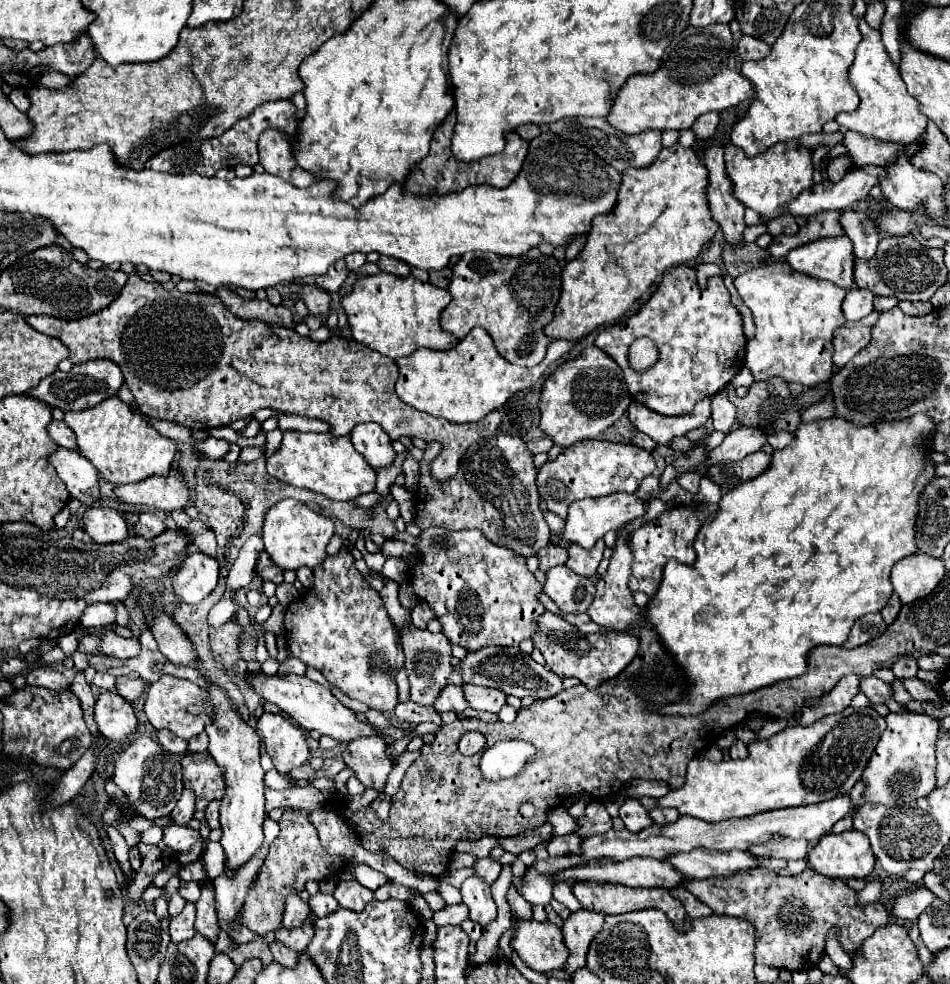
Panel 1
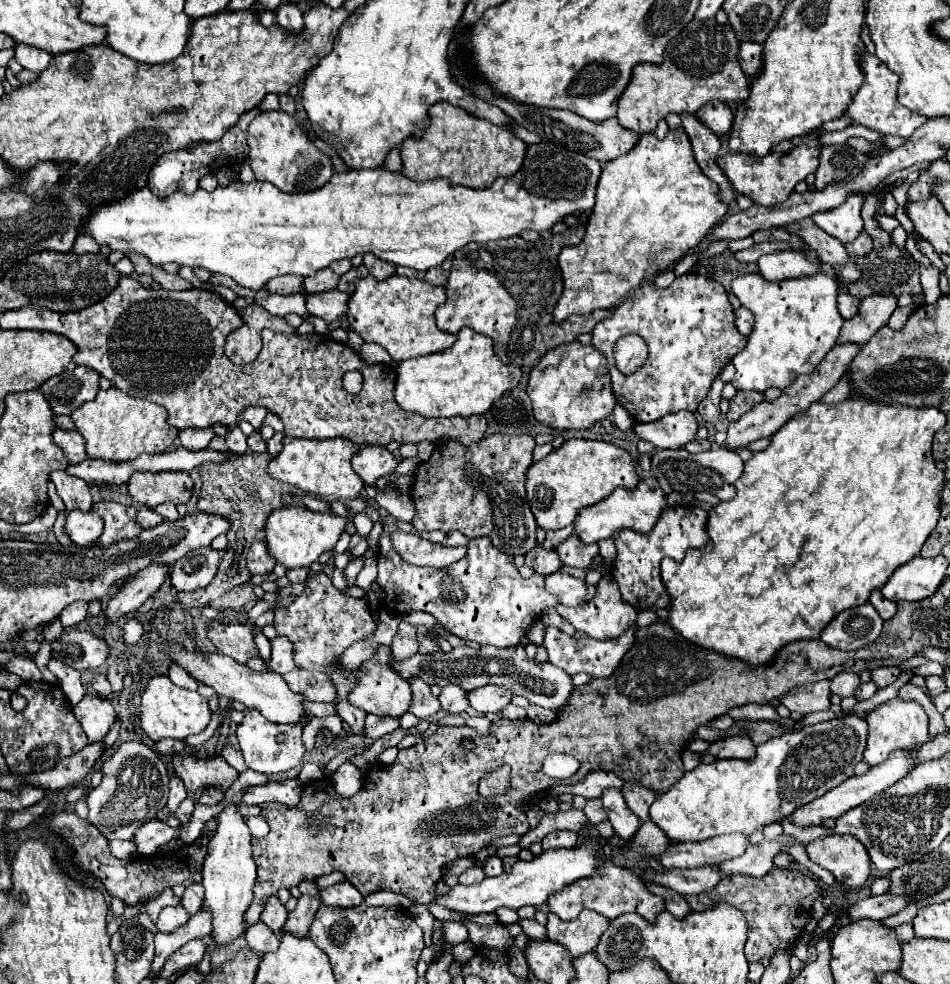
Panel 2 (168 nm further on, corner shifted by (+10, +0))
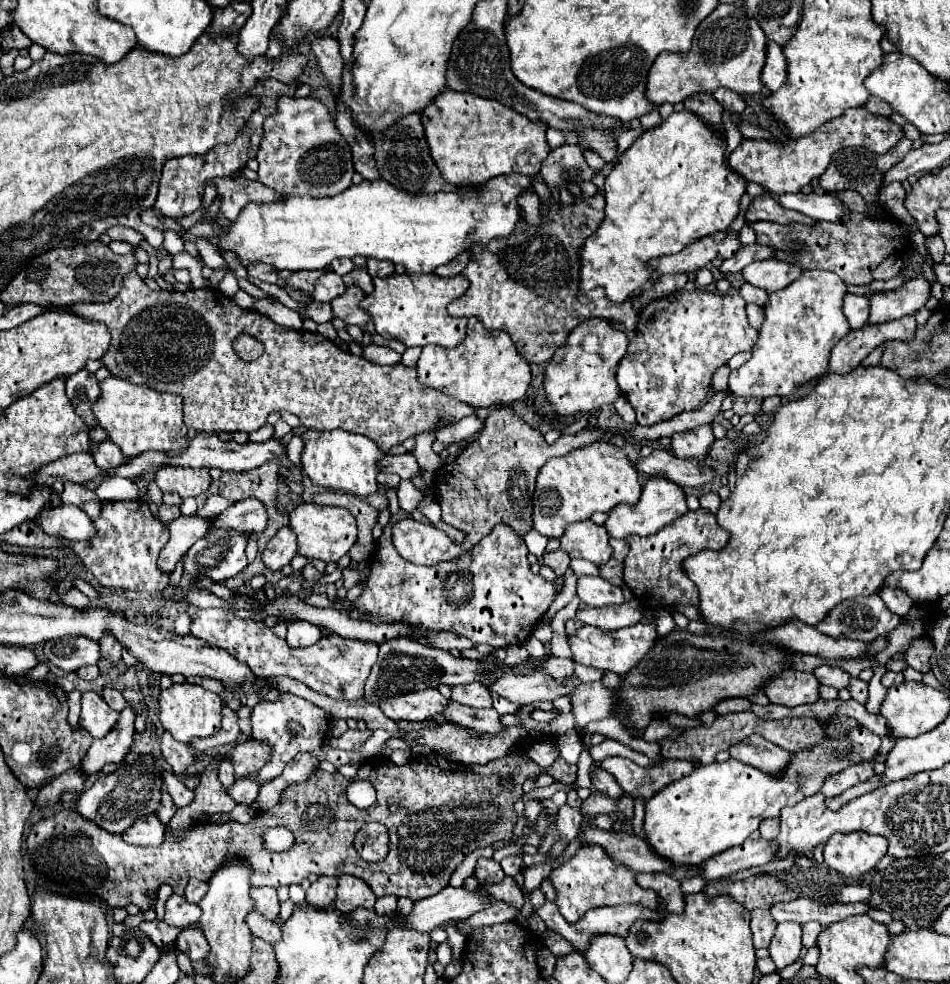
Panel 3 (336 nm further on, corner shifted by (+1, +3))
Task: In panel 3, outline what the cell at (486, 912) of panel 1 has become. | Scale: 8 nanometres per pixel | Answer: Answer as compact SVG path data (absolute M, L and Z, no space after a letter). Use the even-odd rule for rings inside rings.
M478 859L474 875L480 883L500 883L504 879L500 863L496 863L492 859Z

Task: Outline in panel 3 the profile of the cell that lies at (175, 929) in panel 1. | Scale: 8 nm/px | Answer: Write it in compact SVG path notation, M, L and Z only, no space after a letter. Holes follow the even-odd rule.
M172 895L168 901L166 901L166 915L164 915L164 921L172 927L190 927L194 923L198 923L202 915L202 909L198 909L198 905L190 905L184 897L180 895Z

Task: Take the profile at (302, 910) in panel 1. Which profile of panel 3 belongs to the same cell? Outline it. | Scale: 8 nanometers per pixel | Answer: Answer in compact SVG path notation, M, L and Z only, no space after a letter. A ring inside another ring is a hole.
M252 887L252 897L256 903L256 911L262 913L270 921L278 921L280 915L280 901L276 895L276 889L272 887Z

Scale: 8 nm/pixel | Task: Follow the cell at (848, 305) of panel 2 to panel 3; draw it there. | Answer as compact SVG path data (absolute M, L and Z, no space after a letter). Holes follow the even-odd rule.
M848 293L844 297L844 315L846 315L846 319L848 319L848 323L850 323L852 329L860 329L860 327L866 325L868 311L870 311L868 297L852 295L852 293Z

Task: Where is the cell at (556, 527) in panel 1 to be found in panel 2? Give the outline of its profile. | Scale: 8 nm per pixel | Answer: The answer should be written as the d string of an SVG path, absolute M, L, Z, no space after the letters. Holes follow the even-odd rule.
M573 524L560 530L547 531L542 546L547 550L556 548L559 544L561 544L561 542L564 542L571 534L573 534L573 532L574 532Z

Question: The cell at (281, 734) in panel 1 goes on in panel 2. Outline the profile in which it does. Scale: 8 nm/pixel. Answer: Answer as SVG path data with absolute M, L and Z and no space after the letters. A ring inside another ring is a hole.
M257 710L245 712L245 718L237 728L237 740L239 740L239 746L241 746L247 766L255 772L261 772L261 774L279 774L279 772L287 772L291 768L297 768L301 764L303 754L305 754L305 746L301 740L303 728L305 728L303 724L269 722Z

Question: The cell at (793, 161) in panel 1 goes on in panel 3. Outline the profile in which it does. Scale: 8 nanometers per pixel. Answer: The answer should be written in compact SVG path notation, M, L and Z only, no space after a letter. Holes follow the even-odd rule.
M864 107L850 109L832 121L826 121L816 131L800 137L788 139L786 143L770 143L760 139L744 139L728 157L734 171L738 171L746 181L758 183L770 197L782 197L786 193L798 193L804 185L808 185L814 177L820 177L832 155L844 147L866 147L878 155L886 153L902 139L900 125L890 123L886 117L876 117L868 113Z

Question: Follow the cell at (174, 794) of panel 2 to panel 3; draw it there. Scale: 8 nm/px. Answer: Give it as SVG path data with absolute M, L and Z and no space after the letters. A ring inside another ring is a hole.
M170 733L162 735L162 755L178 777L184 777L188 771L188 765L196 759L194 751L184 743L178 743L174 737L170 737Z

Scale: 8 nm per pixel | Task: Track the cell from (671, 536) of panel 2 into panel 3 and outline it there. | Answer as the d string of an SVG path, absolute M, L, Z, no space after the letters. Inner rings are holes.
M704 509L688 511L674 523L660 529L656 535L626 537L630 553L624 561L624 583L630 587L634 597L646 607L674 607L674 605L698 605L696 585L682 573L682 559L702 551L702 549L722 549L728 545L730 533L720 529L716 515Z

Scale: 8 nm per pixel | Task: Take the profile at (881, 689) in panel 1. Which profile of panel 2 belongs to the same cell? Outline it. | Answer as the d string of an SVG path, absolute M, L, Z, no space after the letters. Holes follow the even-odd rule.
M841 672L841 676L835 676L835 678L829 682L829 688L831 688L833 694L839 694L839 696L843 698L843 696L853 696L859 684L861 684L861 680L859 680L857 674Z

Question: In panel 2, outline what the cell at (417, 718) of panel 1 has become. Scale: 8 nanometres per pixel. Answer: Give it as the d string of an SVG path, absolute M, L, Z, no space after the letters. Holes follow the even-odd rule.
M367 714L367 724L365 724L365 730L363 730L363 736L371 738L371 740L377 740L377 738L393 732L397 726L399 726L399 720L395 720L391 716L379 718L379 716Z

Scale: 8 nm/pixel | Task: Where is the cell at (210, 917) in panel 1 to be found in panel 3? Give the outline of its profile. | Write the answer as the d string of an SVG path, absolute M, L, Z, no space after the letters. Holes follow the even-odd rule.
M188 881L186 889L184 889L184 891L186 891L184 897L186 897L190 903L198 903L198 901L204 897L206 889L208 889L208 885L202 883L202 881Z

